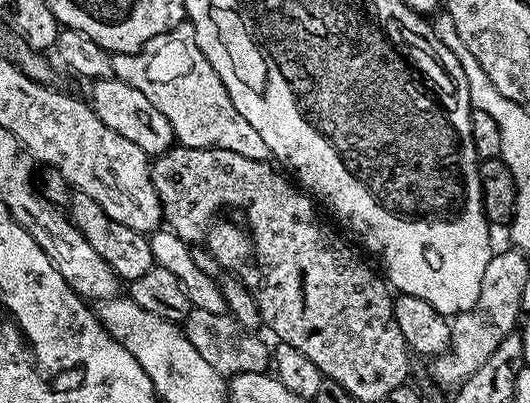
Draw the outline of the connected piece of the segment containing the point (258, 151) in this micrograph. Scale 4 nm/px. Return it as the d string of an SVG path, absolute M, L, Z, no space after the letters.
M183 22L177 28L173 28L171 32L166 33L155 52L152 50L153 47L147 46L141 52L117 53L113 57L114 76L128 82L128 86L136 86L136 90L140 90L140 94L144 94L144 98L148 98L148 102L152 102L156 106L156 110L160 110L160 114L164 114L168 118L168 122L172 122L174 139L181 147L223 148L232 150L236 154L244 154L244 158L269 161L271 154L264 138L260 138L260 130L252 127L248 123L248 118L244 118L244 114L240 114L240 110L236 110L224 82L220 82L216 70L198 49L198 43L194 41L193 34L193 26L188 22Z

